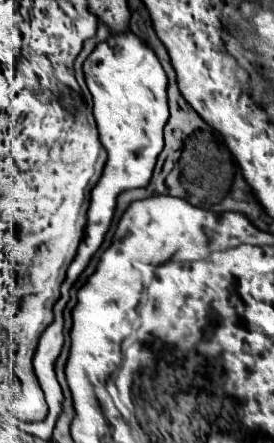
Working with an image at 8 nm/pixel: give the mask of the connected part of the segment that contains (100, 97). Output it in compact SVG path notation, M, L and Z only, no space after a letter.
M133 33L123 35L111 35L105 43L99 43L95 51L87 57L85 65L85 81L93 95L93 115L97 121L99 137L103 147L107 149L107 163L103 169L103 175L95 189L91 191L91 205L87 211L87 225L85 235L79 245L77 257L69 265L67 279L61 287L61 297L55 303L55 321L45 329L45 333L39 339L39 347L35 351L35 373L53 371L53 363L57 361L61 353L61 341L63 341L63 309L69 301L69 289L79 279L83 269L89 265L91 257L103 243L103 237L111 225L115 201L121 191L135 189L135 187L147 187L153 167L157 163L157 157L163 149L163 127L169 119L169 107L167 107L167 77L163 67L159 65L159 59L155 53L141 43L139 37Z

